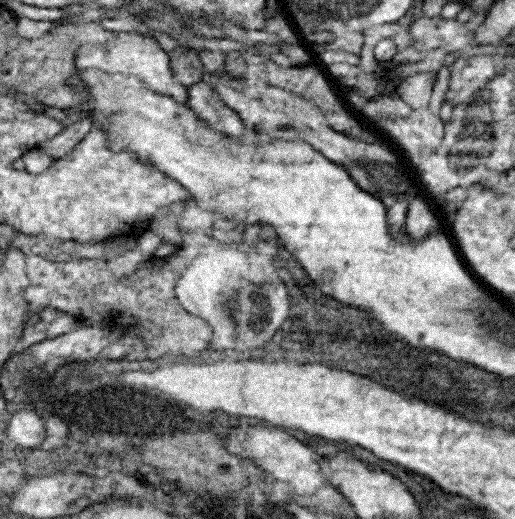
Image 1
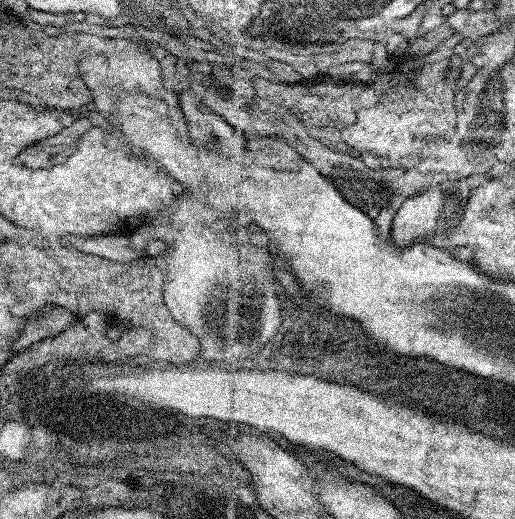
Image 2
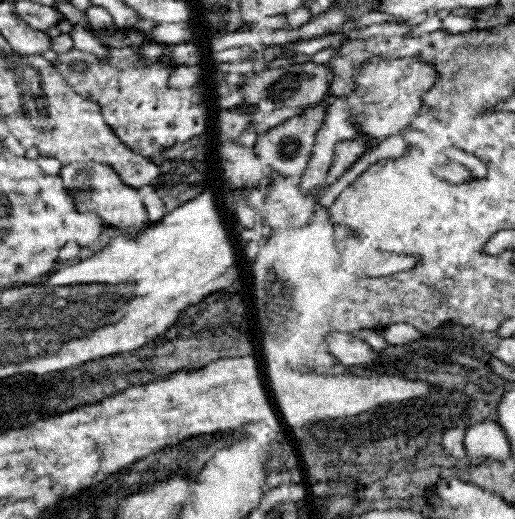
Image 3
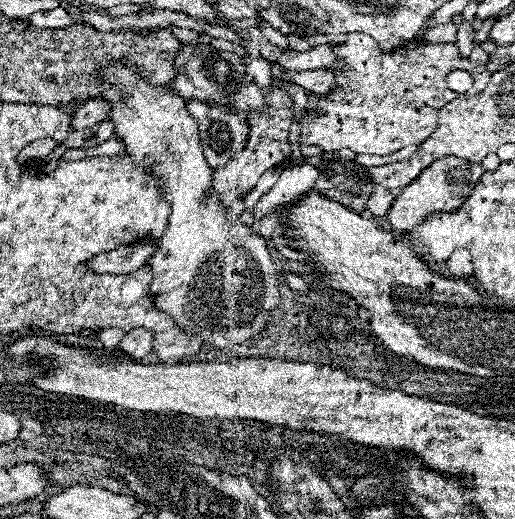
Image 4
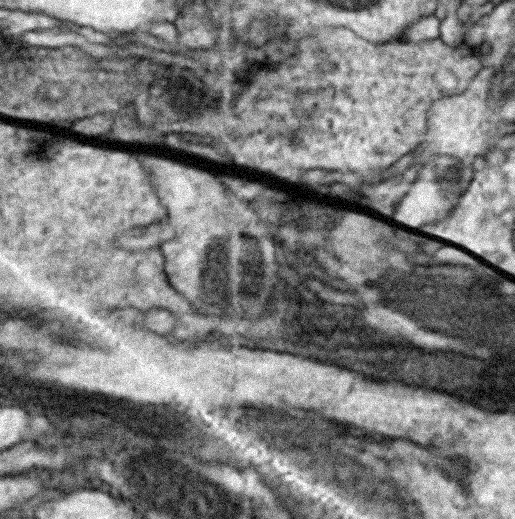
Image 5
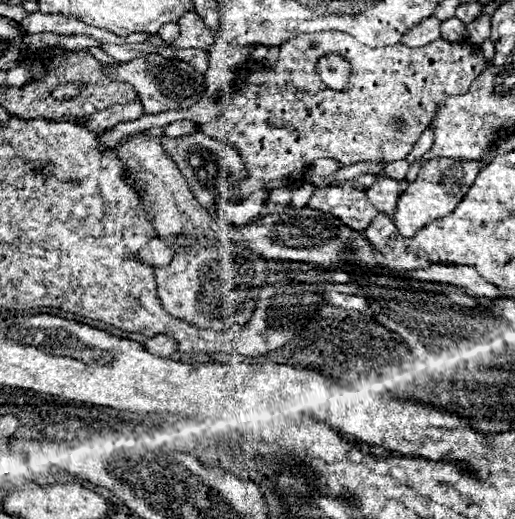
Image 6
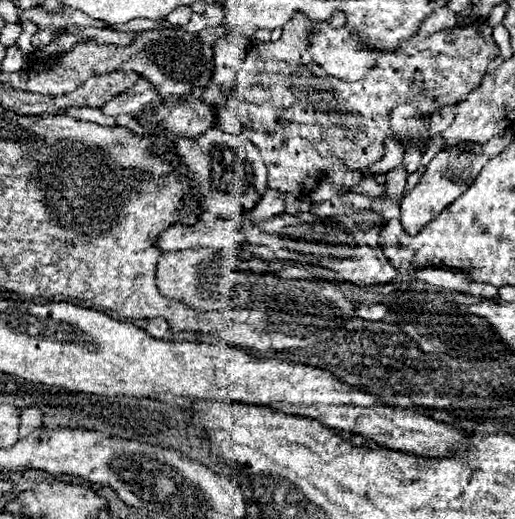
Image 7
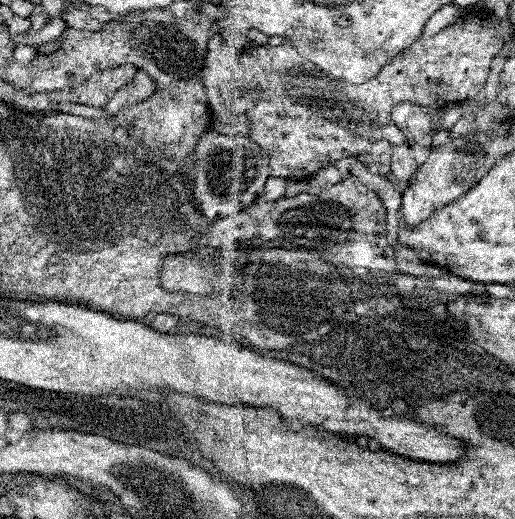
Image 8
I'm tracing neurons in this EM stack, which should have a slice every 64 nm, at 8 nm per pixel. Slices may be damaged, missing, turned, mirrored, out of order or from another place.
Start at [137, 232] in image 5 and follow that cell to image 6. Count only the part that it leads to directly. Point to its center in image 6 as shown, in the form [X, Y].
[158, 253]

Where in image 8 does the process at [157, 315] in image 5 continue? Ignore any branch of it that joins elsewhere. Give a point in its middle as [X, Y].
[164, 322]

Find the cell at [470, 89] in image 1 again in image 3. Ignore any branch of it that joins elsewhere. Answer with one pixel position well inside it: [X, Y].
[25, 41]

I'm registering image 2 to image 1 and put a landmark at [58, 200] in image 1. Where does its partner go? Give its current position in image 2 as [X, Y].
[53, 195]

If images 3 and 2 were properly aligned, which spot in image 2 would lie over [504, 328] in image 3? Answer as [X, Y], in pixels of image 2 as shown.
[2, 314]

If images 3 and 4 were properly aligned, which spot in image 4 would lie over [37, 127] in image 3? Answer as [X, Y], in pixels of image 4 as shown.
[501, 134]

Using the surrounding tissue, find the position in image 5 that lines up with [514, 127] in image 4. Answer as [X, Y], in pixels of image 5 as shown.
[500, 132]

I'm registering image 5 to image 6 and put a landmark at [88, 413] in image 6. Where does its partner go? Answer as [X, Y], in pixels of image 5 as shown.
[110, 407]

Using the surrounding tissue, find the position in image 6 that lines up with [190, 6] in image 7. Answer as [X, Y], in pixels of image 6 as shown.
[178, 25]

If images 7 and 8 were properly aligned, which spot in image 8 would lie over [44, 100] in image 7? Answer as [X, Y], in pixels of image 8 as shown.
[49, 97]

